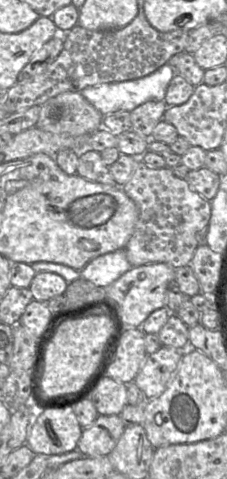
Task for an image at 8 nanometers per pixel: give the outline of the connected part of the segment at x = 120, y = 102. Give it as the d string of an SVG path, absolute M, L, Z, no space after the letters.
M166 63L147 76L86 87L80 93L104 116L119 110L131 112L145 102L164 101L175 74L175 68Z

